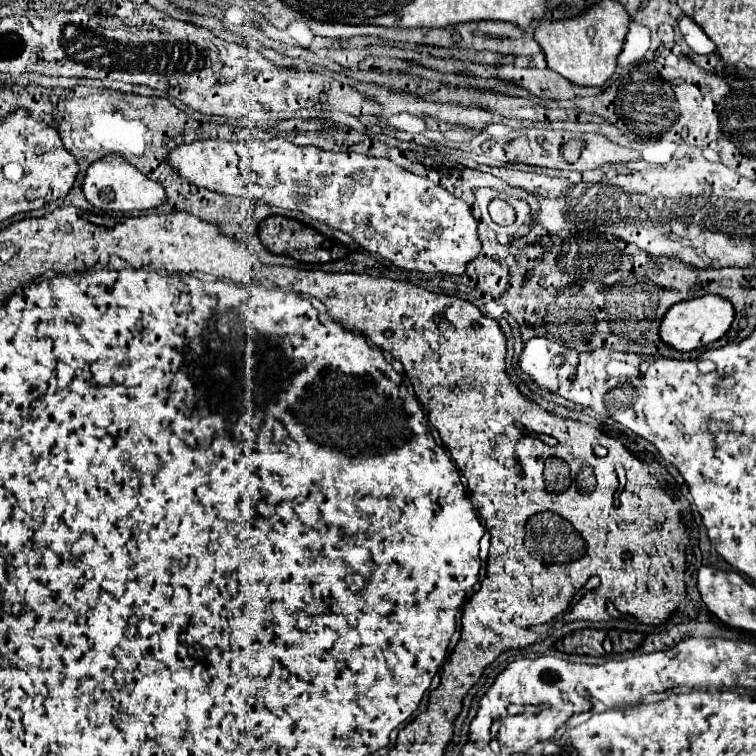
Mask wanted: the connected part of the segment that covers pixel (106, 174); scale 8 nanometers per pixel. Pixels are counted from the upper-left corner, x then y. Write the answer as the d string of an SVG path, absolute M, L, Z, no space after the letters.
M102 158L94 164L90 164L90 168L86 170L84 182L82 182L82 192L94 208L114 210L114 212L150 210L150 208L158 208L160 204L166 202L164 188L158 182L146 178L140 170L136 170L122 158Z

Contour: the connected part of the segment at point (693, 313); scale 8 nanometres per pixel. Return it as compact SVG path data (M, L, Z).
M702 296L702 298L694 298L694 300L684 300L684 302L678 302L674 306L668 308L668 312L664 314L662 322L660 322L660 340L678 350L678 352L692 352L696 348L702 348L702 346L708 346L710 342L716 342L720 340L730 324L734 320L734 308L732 304L722 298L722 296Z

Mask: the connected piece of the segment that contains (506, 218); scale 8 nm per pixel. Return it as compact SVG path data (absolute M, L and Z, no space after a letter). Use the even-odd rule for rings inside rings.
M496 198L496 200L490 202L488 208L490 208L490 216L492 216L492 220L494 220L496 224L500 224L500 226L510 226L510 224L514 222L514 210L512 210L504 200Z

